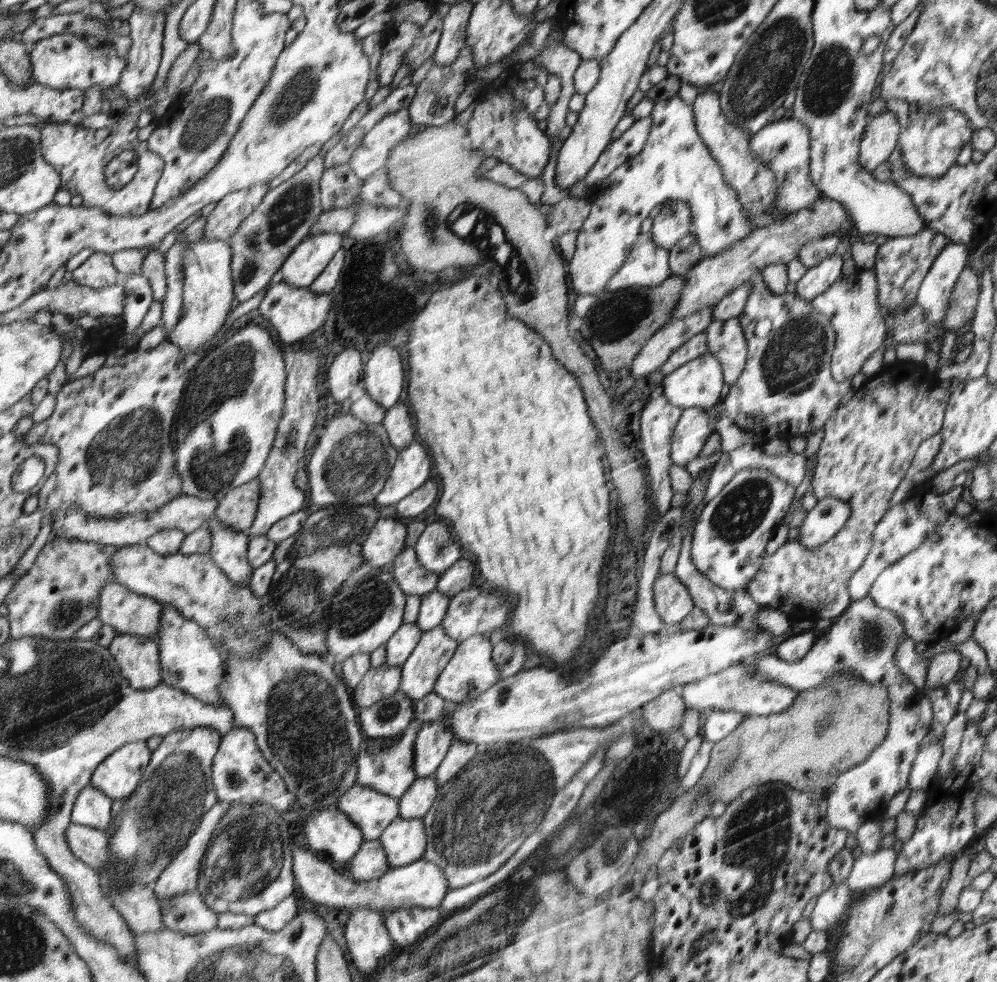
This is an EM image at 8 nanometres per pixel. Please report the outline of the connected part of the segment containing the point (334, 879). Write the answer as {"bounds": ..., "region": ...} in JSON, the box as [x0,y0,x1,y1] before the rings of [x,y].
{"bounds":[294,846,449,914],"region":[[[298,846],[294,852],[294,875],[297,889],[314,903],[328,907],[338,907],[350,914],[358,907],[367,906],[383,914],[400,907],[422,907],[439,909],[445,894],[449,892],[448,878],[435,863],[422,858],[411,865],[392,867],[378,880],[354,880],[346,874],[338,874],[330,861],[320,857],[310,849]]]}

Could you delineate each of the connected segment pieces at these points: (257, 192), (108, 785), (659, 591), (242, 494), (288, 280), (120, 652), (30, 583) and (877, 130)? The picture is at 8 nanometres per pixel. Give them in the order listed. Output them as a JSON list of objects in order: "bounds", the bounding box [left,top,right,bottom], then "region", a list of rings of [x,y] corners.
[{"bounds":[205,183,270,241],"region":[[[270,183],[230,193],[208,215],[205,238],[229,241],[266,196]]]},{"bounds":[92,741,153,800],"region":[[[148,741],[132,742],[99,766],[92,784],[114,800],[132,797],[141,791],[141,782],[153,757]]]},{"bounds":[653,573,691,625],"region":[[[674,573],[660,575],[654,580],[653,596],[654,609],[664,624],[681,625],[691,614],[691,592]]]},{"bounds":[217,477,262,532],"region":[[[258,477],[234,488],[222,500],[217,516],[240,532],[245,532],[254,524],[262,496]]]},{"bounds":[277,232,338,287],"region":[[[324,232],[310,234],[286,257],[277,279],[290,286],[309,287],[337,253],[338,248],[324,248]]]},{"bounds":[110,633,165,690],"region":[[[120,633],[112,642],[110,650],[115,660],[123,667],[123,674],[130,682],[131,688],[152,690],[165,682],[159,640],[152,639],[149,636]]]},{"bounds":[5,538,117,640],"region":[[[57,538],[40,553],[31,571],[24,575],[5,603],[9,609],[11,638],[43,637],[72,640],[84,626],[98,618],[100,597],[108,585],[116,583],[113,558],[117,545],[105,545],[84,539]]]},{"bounds":[859,111,900,172],"region":[[[890,111],[873,118],[860,145],[859,162],[862,170],[872,172],[887,160],[898,146],[900,128],[897,115]]]}]

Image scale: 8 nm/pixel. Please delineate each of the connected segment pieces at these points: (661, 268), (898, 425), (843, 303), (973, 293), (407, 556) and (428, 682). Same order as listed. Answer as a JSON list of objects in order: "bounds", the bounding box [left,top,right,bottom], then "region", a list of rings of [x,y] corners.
[{"bounds":[607,231,670,291],"region":[[[651,231],[641,234],[631,254],[619,272],[607,285],[608,291],[620,291],[630,286],[660,286],[670,276],[668,250],[658,247],[652,240]]]},{"bounds":[745,360,950,623],"region":[[[896,360],[892,364],[885,364],[878,372],[869,376],[853,397],[843,406],[839,406],[823,426],[824,437],[816,452],[817,463],[810,489],[818,499],[836,497],[850,500],[853,507],[851,517],[840,532],[817,548],[805,548],[799,540],[787,541],[774,554],[767,554],[758,573],[752,577],[751,585],[745,590],[754,602],[786,614],[792,623],[804,619],[835,620],[851,607],[848,583],[870,552],[874,529],[881,521],[880,518],[886,516],[888,502],[892,500],[896,486],[902,482],[910,462],[915,458],[914,452],[918,452],[919,446],[927,438],[939,433],[940,428],[943,428],[942,418],[946,416],[948,398],[950,392],[938,384],[938,379],[932,373],[926,378],[922,363]]]},{"bounds":[810,268,886,382],"region":[[[873,268],[866,272],[857,271],[854,286],[846,288],[845,276],[839,278],[826,292],[810,300],[817,311],[828,315],[837,334],[835,349],[831,354],[831,375],[836,382],[843,382],[858,374],[864,362],[870,358],[870,354],[884,342],[886,324],[878,306],[879,284],[876,284],[876,275]]]},{"bounds":[945,268,980,330],"region":[[[971,268],[960,273],[958,284],[951,294],[945,318],[945,328],[958,330],[970,320],[978,308],[980,278]]]},{"bounds":[389,547,439,598],"region":[[[414,547],[405,548],[389,569],[406,596],[417,595],[422,598],[436,590],[439,574],[432,574],[418,562]]]},{"bounds":[399,625,459,701],"region":[[[442,625],[423,631],[419,645],[401,667],[399,690],[416,701],[430,694],[458,645],[459,642],[448,635]]]}]

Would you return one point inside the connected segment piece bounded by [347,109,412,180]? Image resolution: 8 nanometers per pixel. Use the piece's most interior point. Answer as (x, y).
(375, 147)

